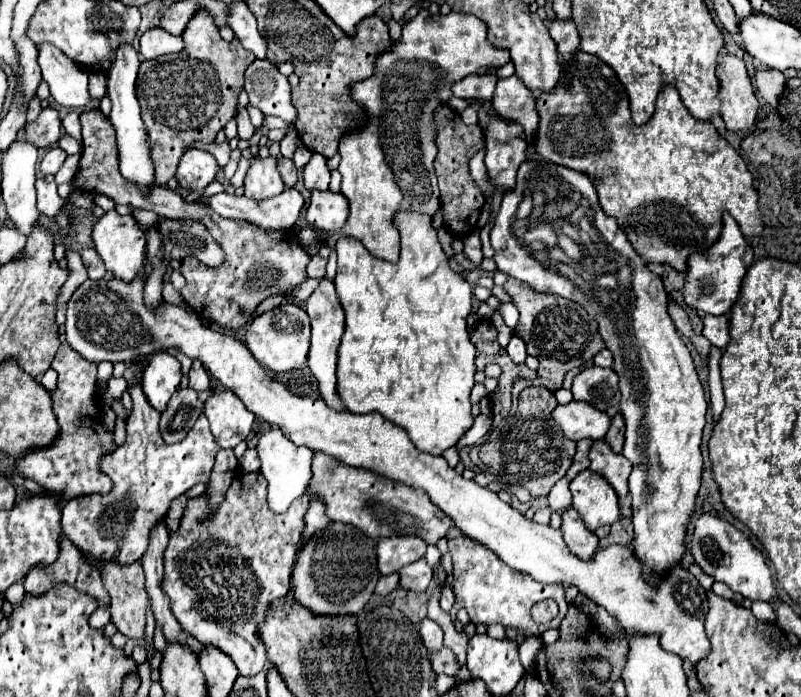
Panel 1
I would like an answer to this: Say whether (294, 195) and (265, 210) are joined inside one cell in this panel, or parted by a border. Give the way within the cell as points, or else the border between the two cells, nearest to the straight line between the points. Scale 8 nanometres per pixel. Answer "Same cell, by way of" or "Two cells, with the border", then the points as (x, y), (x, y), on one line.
Same cell, by way of (275, 213)

